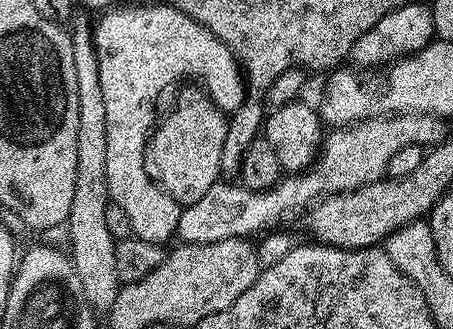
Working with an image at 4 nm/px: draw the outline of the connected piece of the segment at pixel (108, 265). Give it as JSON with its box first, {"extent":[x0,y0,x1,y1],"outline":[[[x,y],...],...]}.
{"extent":[68,26,118,312],"outline":[[[78,26],[70,34],[72,44],[72,65],[76,68],[76,100],[80,104],[80,124],[76,127],[76,189],[72,191],[72,208],[68,219],[70,226],[70,250],[68,257],[74,263],[76,276],[80,276],[80,284],[84,288],[84,296],[91,307],[98,312],[109,311],[110,305],[118,295],[118,273],[116,272],[116,239],[104,221],[104,208],[110,203],[108,192],[108,119],[104,113],[104,92],[100,89],[100,64],[96,60],[96,48],[91,27]]]}

